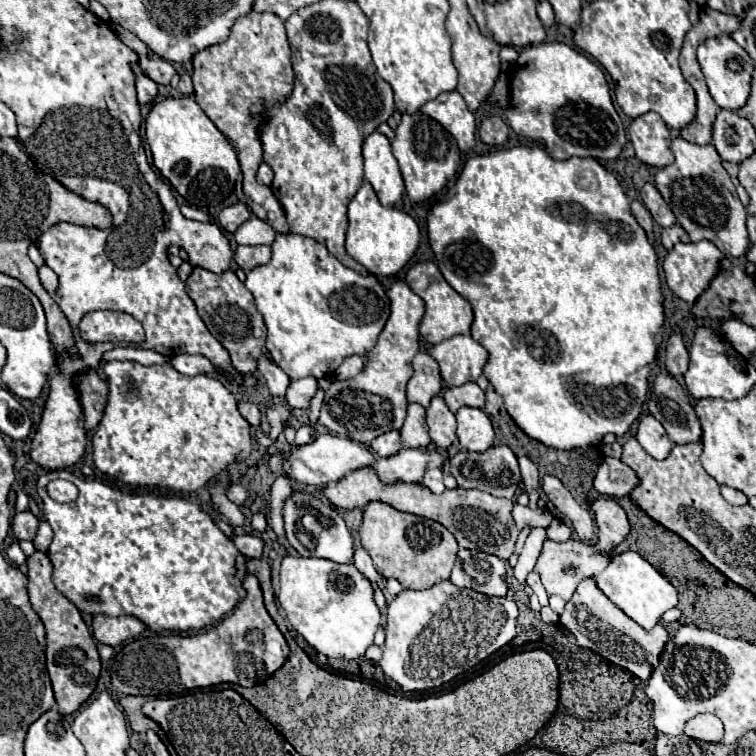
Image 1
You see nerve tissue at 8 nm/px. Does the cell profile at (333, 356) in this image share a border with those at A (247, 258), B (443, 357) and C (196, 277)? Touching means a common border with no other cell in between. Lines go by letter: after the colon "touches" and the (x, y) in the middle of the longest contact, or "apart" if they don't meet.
A: touches (264, 263)
B: apart
C: touches (259, 313)

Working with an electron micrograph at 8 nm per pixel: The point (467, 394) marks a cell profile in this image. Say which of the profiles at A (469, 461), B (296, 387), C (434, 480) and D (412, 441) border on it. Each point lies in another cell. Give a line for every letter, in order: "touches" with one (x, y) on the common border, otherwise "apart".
A: apart
B: apart
C: apart
D: apart

